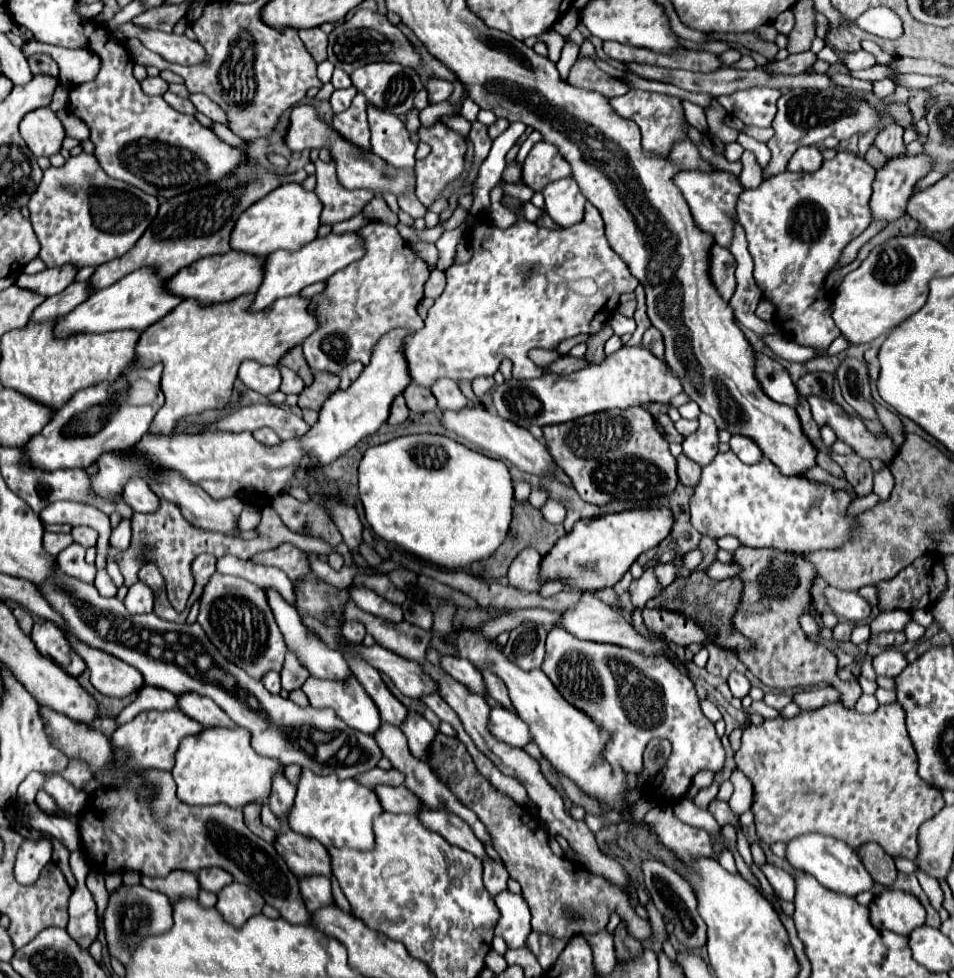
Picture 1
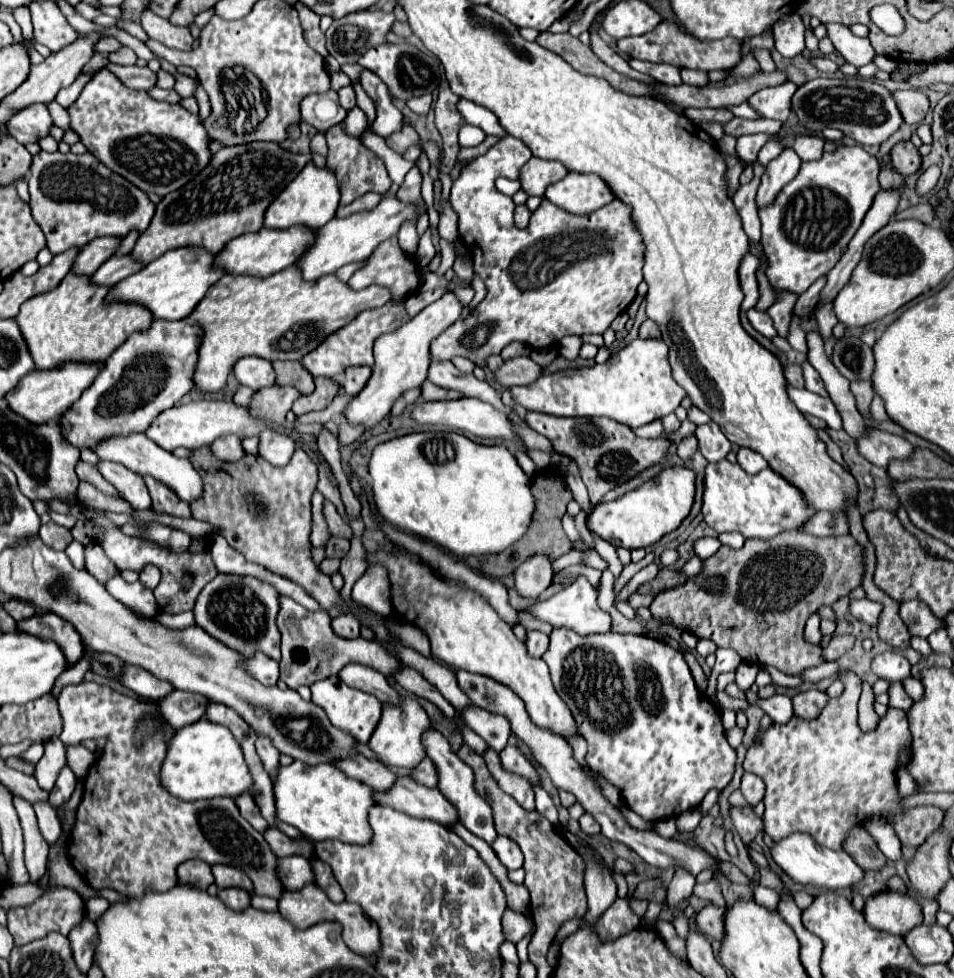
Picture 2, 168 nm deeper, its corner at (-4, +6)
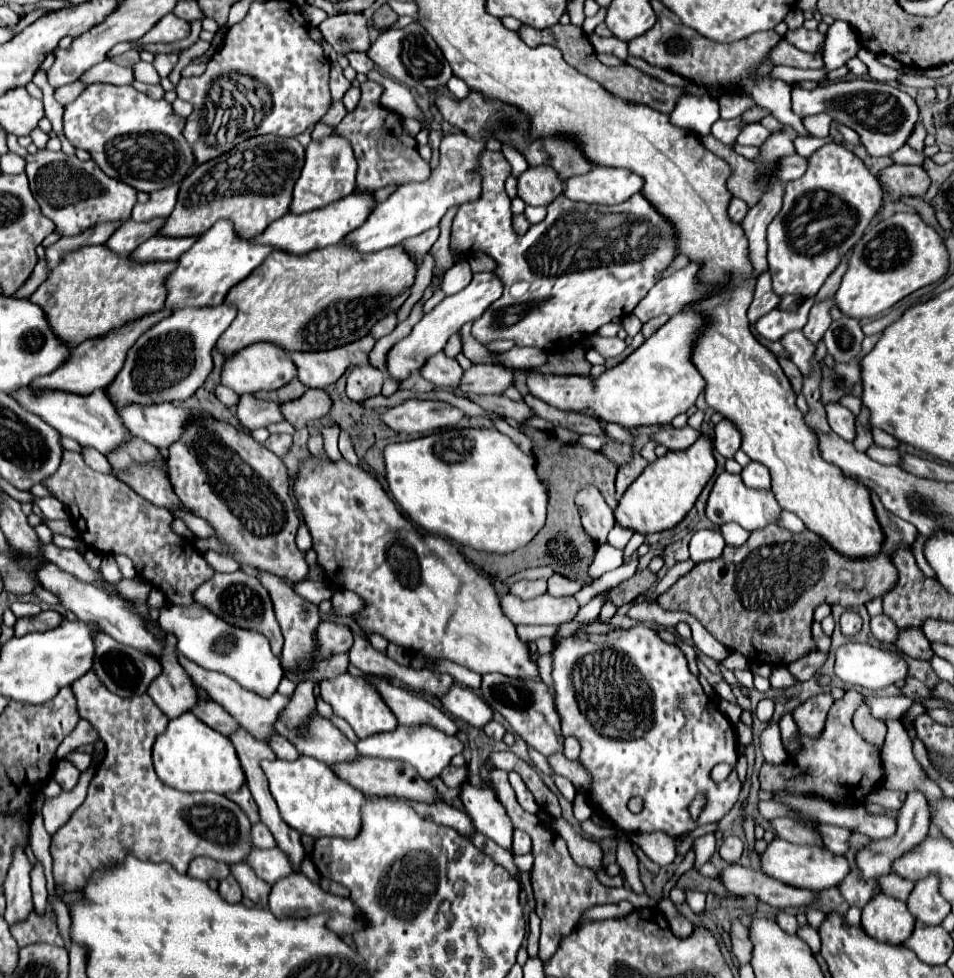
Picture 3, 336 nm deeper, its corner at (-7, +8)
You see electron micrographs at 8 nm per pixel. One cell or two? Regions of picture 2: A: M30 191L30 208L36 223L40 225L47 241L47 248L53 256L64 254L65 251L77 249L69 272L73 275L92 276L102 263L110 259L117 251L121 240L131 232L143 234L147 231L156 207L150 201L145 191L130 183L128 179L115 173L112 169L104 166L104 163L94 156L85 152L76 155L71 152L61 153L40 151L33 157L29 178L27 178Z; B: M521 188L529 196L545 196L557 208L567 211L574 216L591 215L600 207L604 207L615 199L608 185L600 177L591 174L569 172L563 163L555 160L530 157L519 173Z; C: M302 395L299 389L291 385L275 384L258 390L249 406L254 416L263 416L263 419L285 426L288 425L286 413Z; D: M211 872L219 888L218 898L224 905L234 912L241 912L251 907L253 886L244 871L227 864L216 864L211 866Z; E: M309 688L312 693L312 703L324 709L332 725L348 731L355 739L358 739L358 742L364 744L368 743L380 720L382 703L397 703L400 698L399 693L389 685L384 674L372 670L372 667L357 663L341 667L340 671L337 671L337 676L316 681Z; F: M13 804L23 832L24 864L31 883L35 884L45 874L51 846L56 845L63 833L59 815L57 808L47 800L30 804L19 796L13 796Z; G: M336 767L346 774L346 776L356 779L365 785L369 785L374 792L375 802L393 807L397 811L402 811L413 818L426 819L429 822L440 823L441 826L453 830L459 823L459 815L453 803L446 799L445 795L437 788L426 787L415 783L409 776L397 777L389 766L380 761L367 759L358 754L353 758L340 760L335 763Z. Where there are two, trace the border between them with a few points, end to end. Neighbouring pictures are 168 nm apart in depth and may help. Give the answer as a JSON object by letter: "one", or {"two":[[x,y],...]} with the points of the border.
{"A":{"two":[[120,240],[117,237],[97,237],[77,249]]},"B":{"two":[[569,172],[561,179],[552,182],[543,192],[544,195]]},"C":"one","D":{"two":[[219,889],[228,886],[240,886],[251,893]]},"E":{"two":[[336,676],[349,686],[373,694],[381,703]]},"F":{"two":[[33,804],[32,808],[36,817],[37,829],[50,846]]},"G":{"two":[[397,777],[390,790],[386,790],[383,793],[374,792]]}}

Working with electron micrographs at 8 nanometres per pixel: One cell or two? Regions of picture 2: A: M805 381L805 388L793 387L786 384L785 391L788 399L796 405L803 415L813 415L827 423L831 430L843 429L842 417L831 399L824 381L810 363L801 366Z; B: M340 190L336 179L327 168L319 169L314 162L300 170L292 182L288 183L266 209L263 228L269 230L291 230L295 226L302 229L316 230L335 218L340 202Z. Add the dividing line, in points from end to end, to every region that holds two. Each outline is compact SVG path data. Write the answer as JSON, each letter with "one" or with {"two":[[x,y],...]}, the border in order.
{"A":{"two":[[804,388],[816,393],[828,398]]},"B":"one"}

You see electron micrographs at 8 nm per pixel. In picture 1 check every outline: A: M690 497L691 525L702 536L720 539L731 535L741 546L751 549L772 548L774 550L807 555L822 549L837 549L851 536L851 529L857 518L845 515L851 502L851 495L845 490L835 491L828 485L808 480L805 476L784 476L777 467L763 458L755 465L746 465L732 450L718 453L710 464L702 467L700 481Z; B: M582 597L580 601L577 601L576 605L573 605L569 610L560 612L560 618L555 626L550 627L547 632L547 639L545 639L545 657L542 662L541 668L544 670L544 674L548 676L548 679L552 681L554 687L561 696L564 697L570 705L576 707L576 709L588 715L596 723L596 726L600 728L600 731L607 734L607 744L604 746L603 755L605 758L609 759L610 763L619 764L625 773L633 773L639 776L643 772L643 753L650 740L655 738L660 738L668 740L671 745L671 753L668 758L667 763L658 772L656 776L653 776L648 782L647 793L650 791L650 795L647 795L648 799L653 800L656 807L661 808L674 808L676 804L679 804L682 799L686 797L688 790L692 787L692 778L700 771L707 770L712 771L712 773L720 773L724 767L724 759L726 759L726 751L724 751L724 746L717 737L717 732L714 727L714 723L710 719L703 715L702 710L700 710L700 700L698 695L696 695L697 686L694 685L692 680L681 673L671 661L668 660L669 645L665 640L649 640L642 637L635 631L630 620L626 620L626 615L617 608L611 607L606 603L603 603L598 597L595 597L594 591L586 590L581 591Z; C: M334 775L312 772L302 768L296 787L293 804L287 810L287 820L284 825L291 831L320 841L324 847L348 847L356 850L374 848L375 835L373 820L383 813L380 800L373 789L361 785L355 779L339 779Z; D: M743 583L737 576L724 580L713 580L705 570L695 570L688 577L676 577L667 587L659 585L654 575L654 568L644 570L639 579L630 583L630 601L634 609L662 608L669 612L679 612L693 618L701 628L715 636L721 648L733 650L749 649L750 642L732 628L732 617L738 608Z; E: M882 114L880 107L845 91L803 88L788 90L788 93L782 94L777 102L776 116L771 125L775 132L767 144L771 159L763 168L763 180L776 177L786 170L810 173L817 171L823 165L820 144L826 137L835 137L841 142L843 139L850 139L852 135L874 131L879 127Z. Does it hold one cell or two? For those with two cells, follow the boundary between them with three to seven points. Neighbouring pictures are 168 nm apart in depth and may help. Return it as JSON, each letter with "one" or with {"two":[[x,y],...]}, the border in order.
{"A":"one","B":{"two":[[555,626],[560,626],[577,638],[620,644],[646,655],[660,653],[667,658]]},"C":"one","D":{"two":[[663,587],[644,605],[646,607]]},"E":{"two":[[819,146],[800,146],[788,161],[789,169]]}}

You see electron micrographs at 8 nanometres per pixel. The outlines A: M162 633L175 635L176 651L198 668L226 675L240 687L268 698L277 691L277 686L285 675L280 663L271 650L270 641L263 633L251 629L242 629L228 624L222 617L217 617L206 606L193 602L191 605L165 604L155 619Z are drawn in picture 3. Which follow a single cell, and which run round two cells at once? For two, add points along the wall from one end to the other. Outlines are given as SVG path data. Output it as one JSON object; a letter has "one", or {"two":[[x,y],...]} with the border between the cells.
{"A":"one"}

